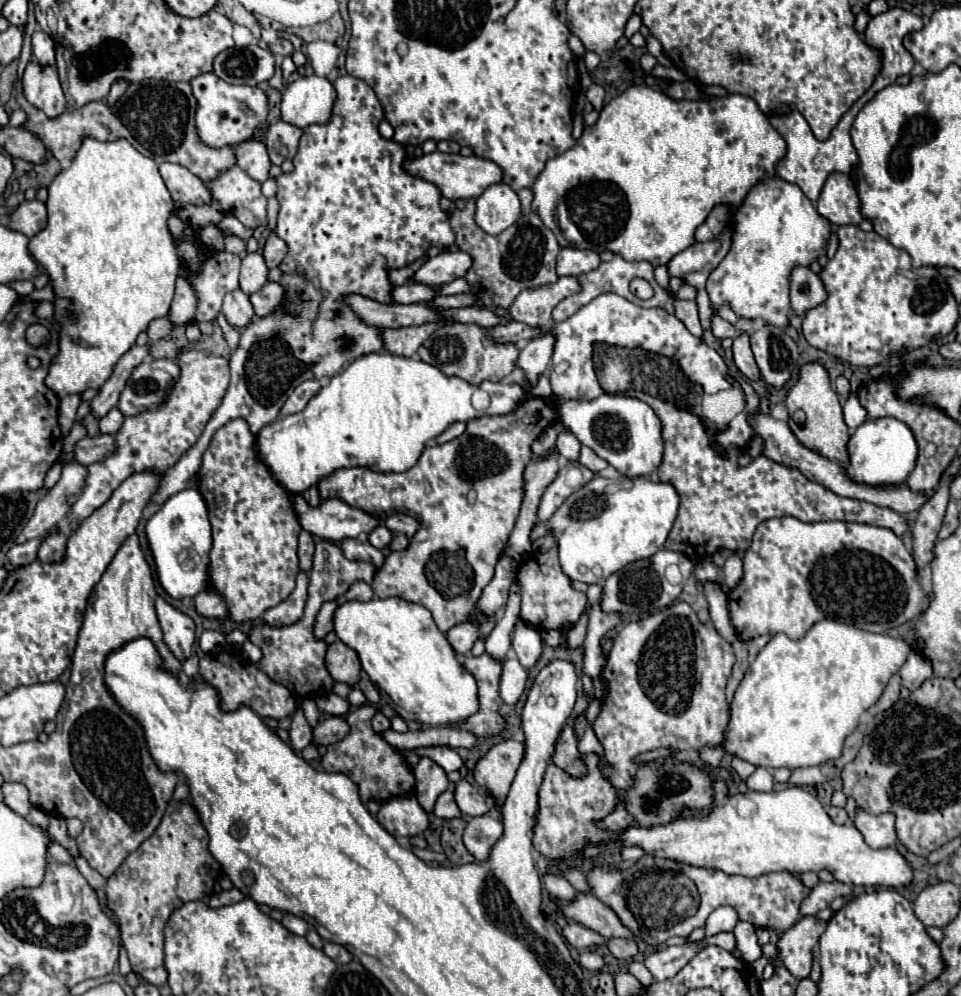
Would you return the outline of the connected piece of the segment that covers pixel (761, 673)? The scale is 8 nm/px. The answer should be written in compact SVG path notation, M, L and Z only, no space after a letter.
M836 620L816 622L804 638L790 640L786 634L776 634L758 652L756 660L746 670L734 702L730 704L730 724L726 730L724 750L742 760L764 768L802 768L836 760L842 754L842 744L860 722L862 712L876 704L890 676L906 662L912 646L888 634L872 634Z

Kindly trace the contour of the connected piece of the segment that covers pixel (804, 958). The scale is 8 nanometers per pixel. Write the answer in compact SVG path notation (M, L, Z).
M806 916L798 920L790 930L786 930L778 938L780 956L772 964L784 964L796 980L804 980L810 976L812 968L812 952L818 946L820 934L826 930L826 922L814 916Z

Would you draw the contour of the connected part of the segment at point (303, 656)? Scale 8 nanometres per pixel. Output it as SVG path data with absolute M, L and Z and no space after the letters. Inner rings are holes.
M256 620L248 632L252 644L262 650L262 660L256 664L272 682L286 686L298 700L312 698L322 692L330 692L336 684L324 666L326 642L314 636L314 624L290 624L290 626L268 626L262 620ZM270 638L270 644L264 640Z

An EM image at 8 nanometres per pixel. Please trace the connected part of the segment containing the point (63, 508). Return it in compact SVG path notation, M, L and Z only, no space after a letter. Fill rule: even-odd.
M78 462L64 464L60 482L38 502L34 516L30 518L26 528L20 532L16 542L44 536L52 526L56 526L82 494L86 474L88 474L88 466L84 464L78 464Z

